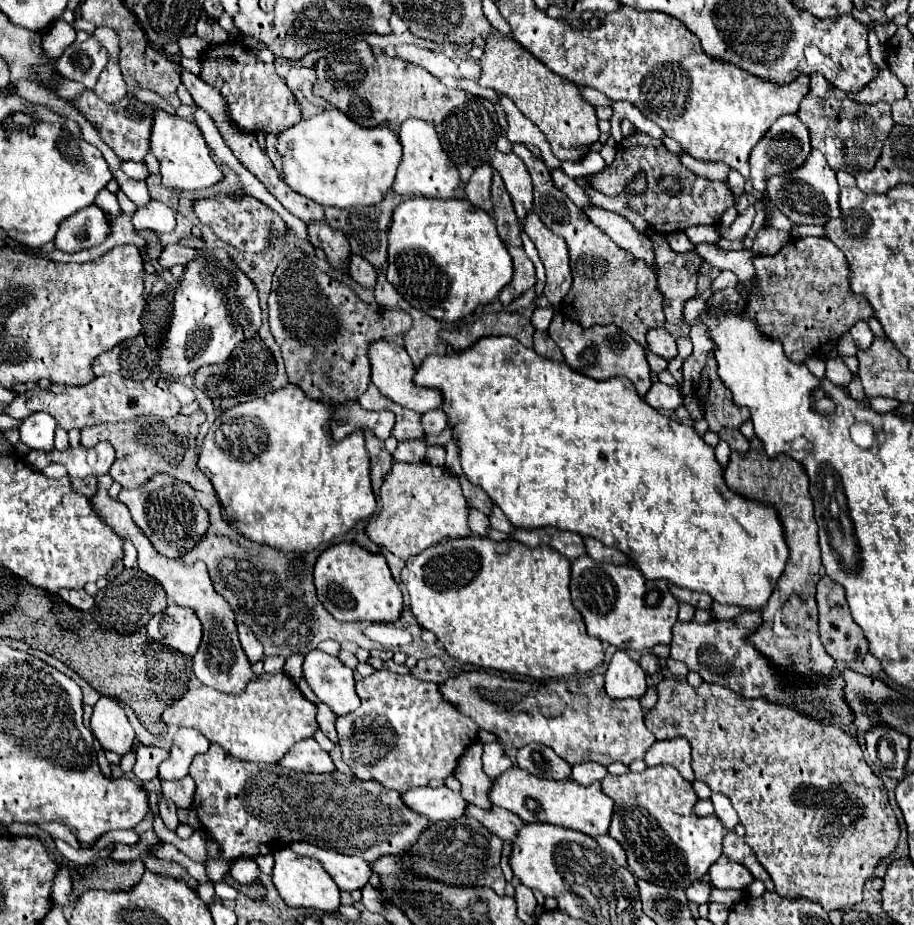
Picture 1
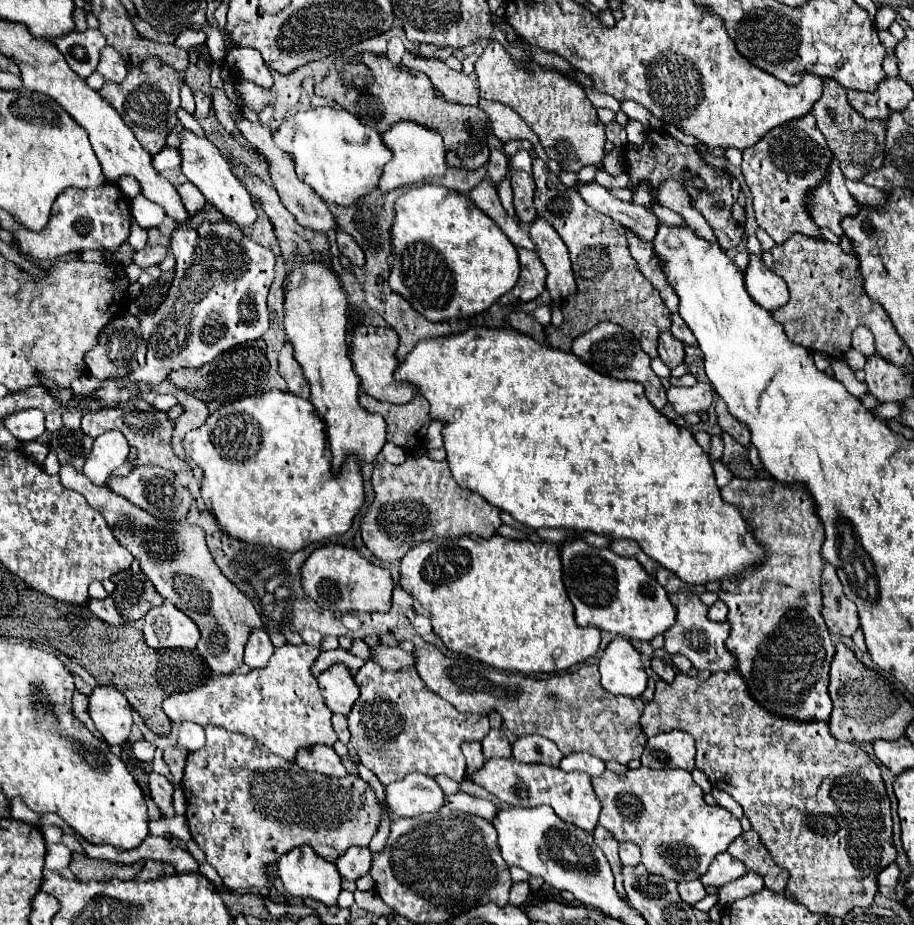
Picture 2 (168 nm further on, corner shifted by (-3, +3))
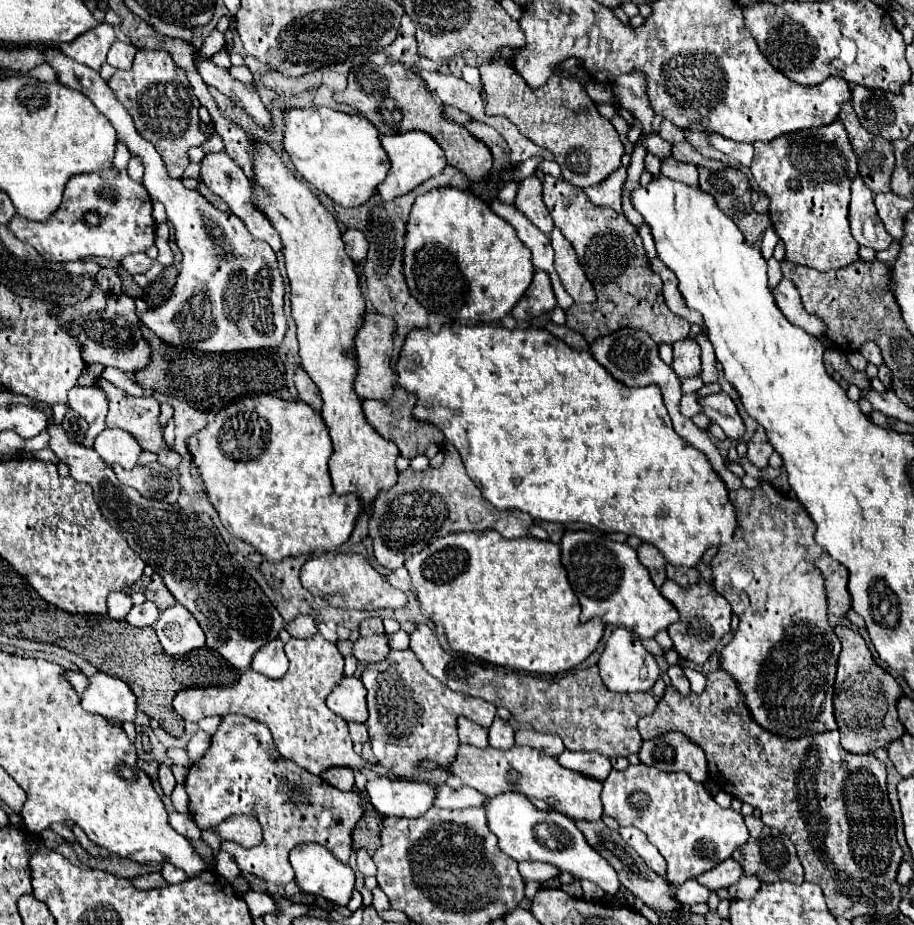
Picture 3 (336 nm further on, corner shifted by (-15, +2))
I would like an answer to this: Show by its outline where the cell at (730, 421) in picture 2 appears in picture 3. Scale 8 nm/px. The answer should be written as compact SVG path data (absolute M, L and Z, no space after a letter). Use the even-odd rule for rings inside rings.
M757 428L753 438L749 440L749 452L747 452L747 458L757 466L757 468L767 468L767 460L769 456L773 454L771 450L771 444L767 444L767 438L765 438L765 430L763 428Z

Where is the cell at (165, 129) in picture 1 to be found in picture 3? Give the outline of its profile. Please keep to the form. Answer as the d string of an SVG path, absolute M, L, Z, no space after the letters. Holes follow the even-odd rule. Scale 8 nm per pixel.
M227 152L207 154L207 156L203 158L203 162L201 162L201 176L199 176L199 178L201 178L201 182L203 182L211 192L215 192L217 196L221 196L221 198L229 204L231 212L233 212L235 216L239 216L239 218L247 224L247 230L249 230L255 238L265 240L275 252L281 250L281 240L279 240L277 230L271 226L271 222L267 220L267 216L263 216L263 212L259 212L259 210L255 208L255 202L253 202L253 186L251 186L249 178L243 174L243 170L239 168L239 164L237 164L235 160L231 160L231 156L229 156Z

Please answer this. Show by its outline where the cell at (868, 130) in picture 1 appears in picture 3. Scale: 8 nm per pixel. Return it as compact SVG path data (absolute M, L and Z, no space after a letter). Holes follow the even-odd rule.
M845 102L841 106L837 120L847 130L849 142L859 162L859 174L867 188L871 188L871 192L889 192L889 180L895 166L891 142L867 132L861 126L851 102Z

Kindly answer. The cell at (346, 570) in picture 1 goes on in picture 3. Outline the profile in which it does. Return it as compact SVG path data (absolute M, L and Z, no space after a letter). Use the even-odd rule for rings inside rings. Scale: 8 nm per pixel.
M319 554L309 558L301 568L301 584L313 594L327 600L331 606L347 610L379 610L379 608L403 608L407 596L393 588L385 576L381 576L365 556L361 554Z

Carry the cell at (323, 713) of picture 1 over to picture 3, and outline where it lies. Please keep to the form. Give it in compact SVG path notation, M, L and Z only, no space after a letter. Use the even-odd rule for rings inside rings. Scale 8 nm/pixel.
M349 722L349 732L351 732L351 740L353 742L361 742L365 744L367 738L367 726L365 724L357 724L357 722Z

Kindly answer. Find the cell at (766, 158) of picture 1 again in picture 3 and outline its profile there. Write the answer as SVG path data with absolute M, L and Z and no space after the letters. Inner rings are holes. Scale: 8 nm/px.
M835 120L821 128L783 134L767 144L755 142L751 172L761 192L769 198L773 228L785 242L791 262L815 270L833 270L859 258L859 244L851 236L847 220L849 186L851 178L859 172L857 158L841 122Z

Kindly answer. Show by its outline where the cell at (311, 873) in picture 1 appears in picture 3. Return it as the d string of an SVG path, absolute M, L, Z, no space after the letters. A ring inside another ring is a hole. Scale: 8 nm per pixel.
M299 844L291 850L289 862L295 870L295 880L303 892L323 896L323 898L331 900L333 904L341 904L341 906L345 906L349 902L351 892L355 888L355 874L347 864L333 858L325 846L321 846L321 844Z

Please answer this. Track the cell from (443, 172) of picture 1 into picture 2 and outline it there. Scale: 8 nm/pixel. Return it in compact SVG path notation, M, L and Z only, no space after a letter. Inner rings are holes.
M399 121L393 127L389 127L381 135L381 139L393 151L393 159L385 165L383 175L379 179L381 191L393 191L397 187L403 187L409 183L419 183L419 181L431 181L431 179L443 175L447 169L443 139L437 131L433 131L429 127L417 125L413 121Z

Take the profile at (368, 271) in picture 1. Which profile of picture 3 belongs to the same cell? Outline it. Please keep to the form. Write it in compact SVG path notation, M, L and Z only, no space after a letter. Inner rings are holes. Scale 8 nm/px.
M347 230L343 234L343 242L345 242L345 250L347 254L355 260L355 262L365 262L367 258L367 240L363 238L363 234L359 234L359 230Z

